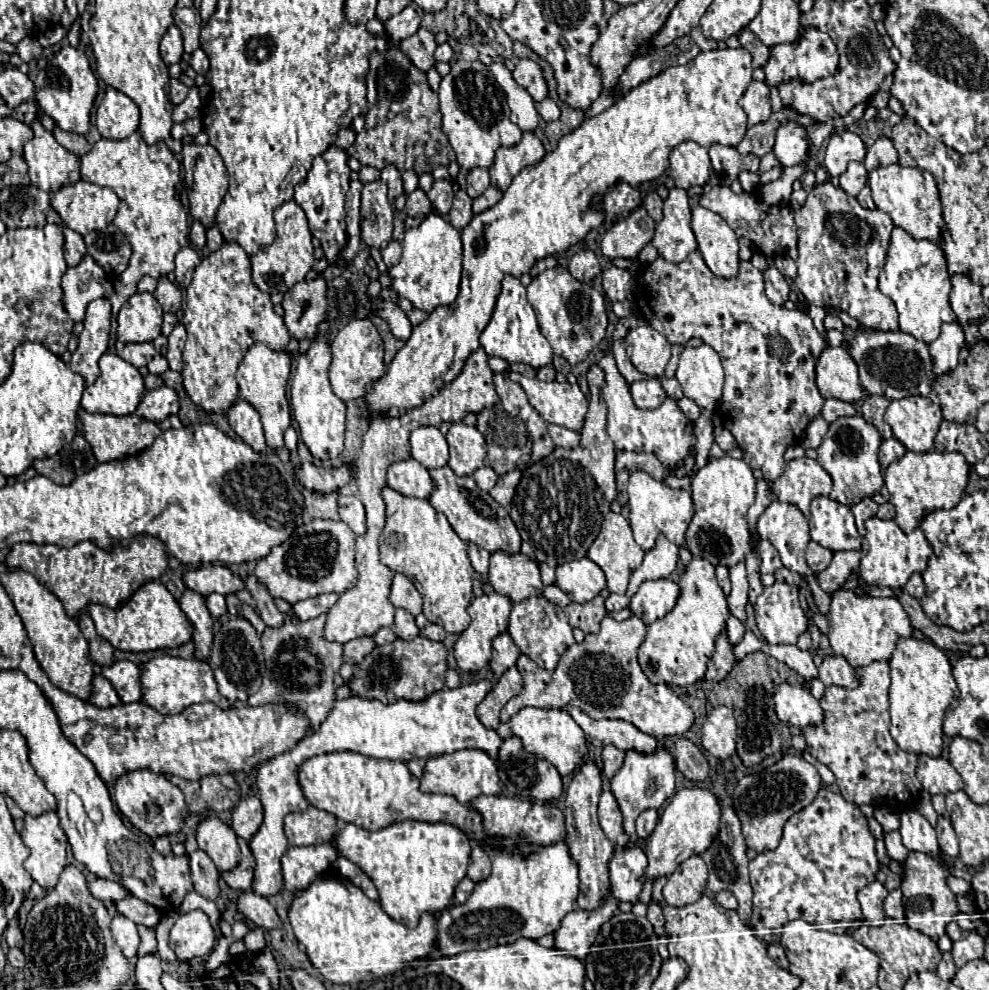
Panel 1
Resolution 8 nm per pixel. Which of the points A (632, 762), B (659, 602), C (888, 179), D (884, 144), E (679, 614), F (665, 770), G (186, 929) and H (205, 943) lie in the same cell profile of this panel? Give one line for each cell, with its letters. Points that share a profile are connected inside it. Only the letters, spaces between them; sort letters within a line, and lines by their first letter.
A F
B
C
D
E
G H

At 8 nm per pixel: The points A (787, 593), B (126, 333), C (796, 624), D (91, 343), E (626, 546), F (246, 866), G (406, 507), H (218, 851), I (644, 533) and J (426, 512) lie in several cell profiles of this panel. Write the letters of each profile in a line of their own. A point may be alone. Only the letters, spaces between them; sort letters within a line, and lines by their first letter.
A C
B
D
E
F
G J
H
I

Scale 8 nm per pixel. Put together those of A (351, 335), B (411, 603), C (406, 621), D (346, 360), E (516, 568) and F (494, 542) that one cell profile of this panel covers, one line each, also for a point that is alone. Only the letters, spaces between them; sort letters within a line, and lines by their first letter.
A D
B
C
E
F

